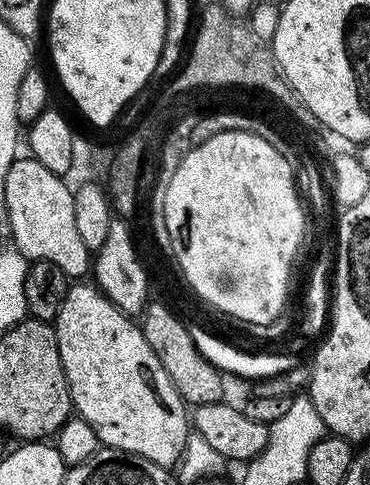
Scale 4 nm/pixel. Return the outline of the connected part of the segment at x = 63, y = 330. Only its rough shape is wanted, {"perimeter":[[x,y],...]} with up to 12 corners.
{"perimeter":[[95,284],[54,318],[75,412],[101,446],[175,466],[185,402]]}

